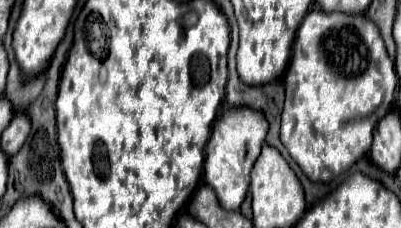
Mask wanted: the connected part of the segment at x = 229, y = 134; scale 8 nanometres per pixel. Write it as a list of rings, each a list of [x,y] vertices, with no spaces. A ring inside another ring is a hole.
[[[230,106],[218,116],[210,140],[206,144],[206,160],[204,160],[204,180],[210,184],[226,210],[238,210],[246,192],[250,188],[250,170],[254,160],[260,154],[262,144],[268,134],[268,120],[264,112],[250,112],[250,108]]]

